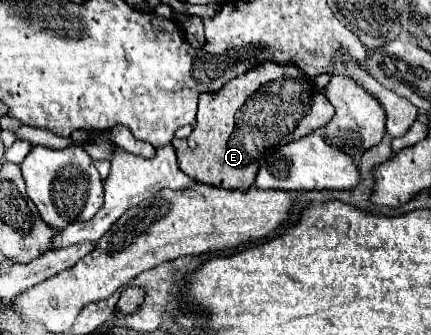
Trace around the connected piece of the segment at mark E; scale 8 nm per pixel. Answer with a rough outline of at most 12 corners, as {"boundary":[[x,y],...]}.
{"boundary":[[265,61],[201,93],[181,171],[247,191],[257,163],[325,127],[325,91]]}

